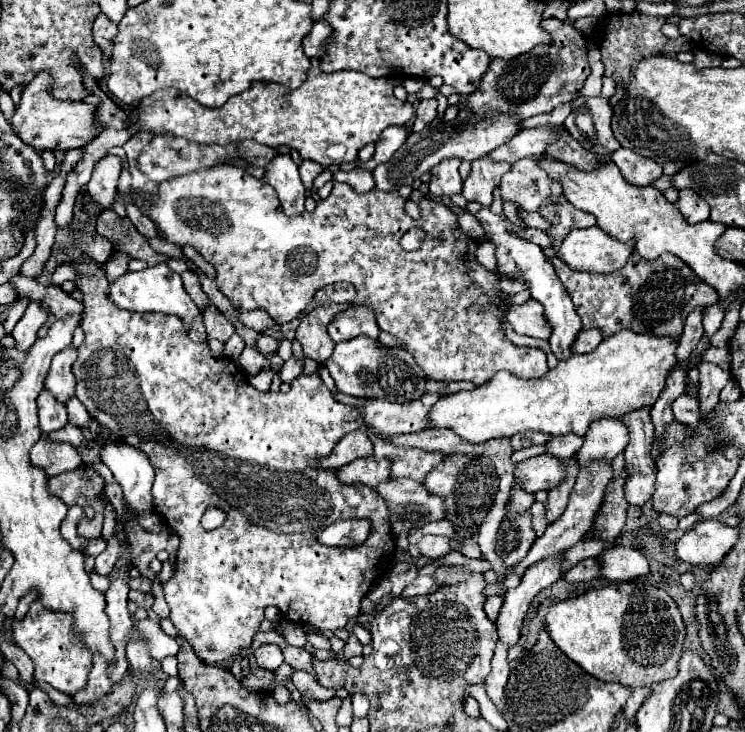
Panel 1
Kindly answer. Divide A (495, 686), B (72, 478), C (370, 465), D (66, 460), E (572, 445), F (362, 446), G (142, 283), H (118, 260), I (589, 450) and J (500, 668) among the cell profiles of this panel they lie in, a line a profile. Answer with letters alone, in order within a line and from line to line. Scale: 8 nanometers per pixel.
A J
B
C
D
E
F
G
H
I

